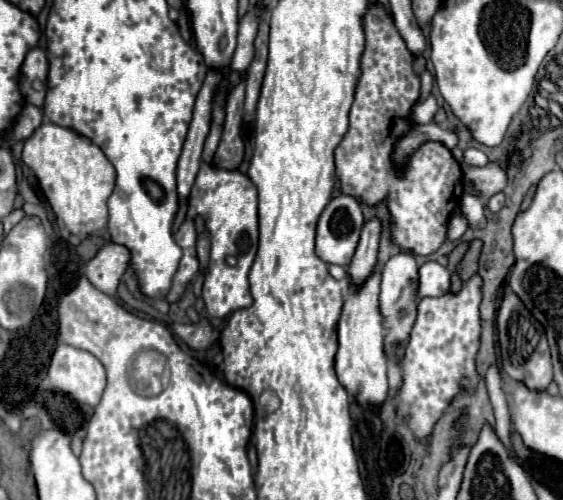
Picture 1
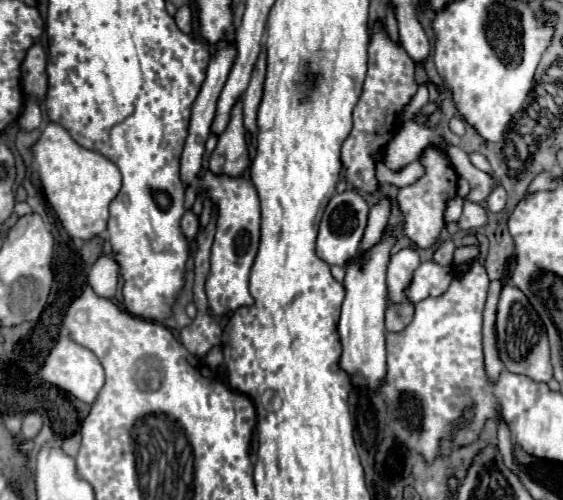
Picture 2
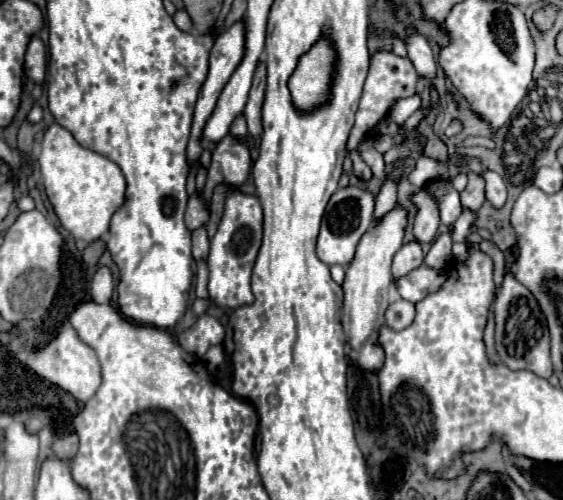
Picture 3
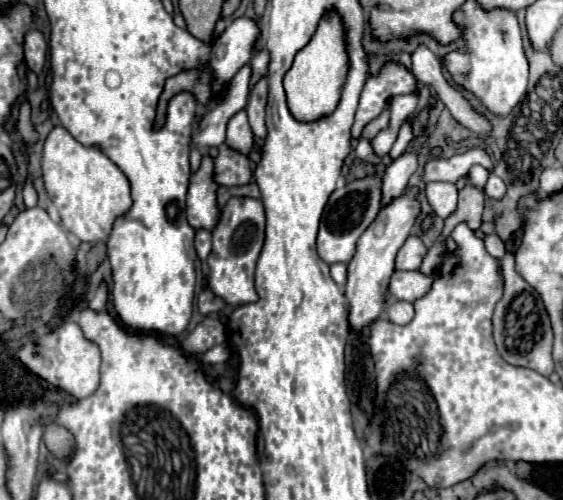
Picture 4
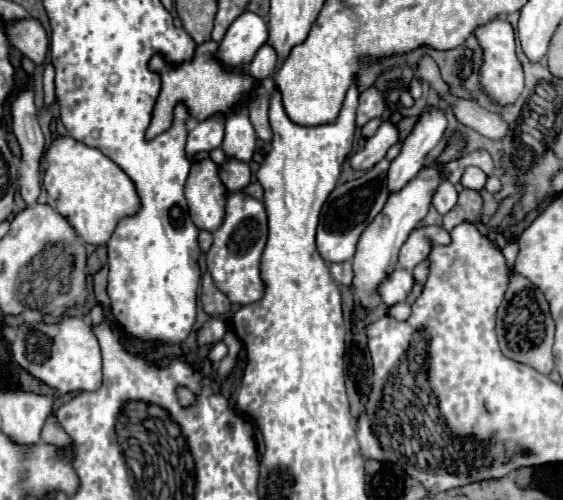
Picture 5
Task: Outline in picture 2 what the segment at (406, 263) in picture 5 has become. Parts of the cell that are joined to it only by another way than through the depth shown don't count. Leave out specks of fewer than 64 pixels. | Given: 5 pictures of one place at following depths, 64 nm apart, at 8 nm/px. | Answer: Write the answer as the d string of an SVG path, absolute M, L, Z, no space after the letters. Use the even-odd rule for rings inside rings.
M404 248L392 254L386 272L388 304L410 304L410 300L406 298L406 288L410 286L412 274L418 266L420 266L420 256L414 248Z

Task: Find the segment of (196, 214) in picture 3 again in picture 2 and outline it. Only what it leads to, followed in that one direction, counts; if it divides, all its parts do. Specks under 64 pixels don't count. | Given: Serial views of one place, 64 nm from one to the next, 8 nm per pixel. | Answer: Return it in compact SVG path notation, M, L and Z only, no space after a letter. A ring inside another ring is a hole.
M186 212L184 222L182 222L182 234L188 240L188 244L194 240L196 232L198 232L198 216L194 212Z

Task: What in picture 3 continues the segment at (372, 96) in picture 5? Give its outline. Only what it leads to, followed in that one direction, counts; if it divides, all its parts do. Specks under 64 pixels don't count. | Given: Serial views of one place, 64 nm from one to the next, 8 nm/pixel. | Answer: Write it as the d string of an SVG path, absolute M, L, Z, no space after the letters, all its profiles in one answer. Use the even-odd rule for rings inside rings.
M376 52L370 58L370 70L368 70L368 78L366 78L366 84L364 84L364 94L360 98L360 106L358 106L358 112L356 112L356 124L354 124L350 138L348 138L348 144L346 144L348 156L352 160L352 170L362 182L368 182L372 178L370 166L360 156L362 140L366 136L370 136L372 130L388 116L394 102L398 102L400 98L408 98L408 96L416 94L416 80L418 80L418 74L416 74L416 68L410 62L410 58L400 58L394 52Z

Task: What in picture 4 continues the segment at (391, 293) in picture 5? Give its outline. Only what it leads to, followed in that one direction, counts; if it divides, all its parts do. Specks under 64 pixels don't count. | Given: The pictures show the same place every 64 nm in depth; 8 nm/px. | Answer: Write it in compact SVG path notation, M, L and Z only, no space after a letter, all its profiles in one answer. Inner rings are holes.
M418 270L414 272L394 272L390 282L390 292L396 296L396 300L414 302L422 298L434 284L434 274L422 274Z

